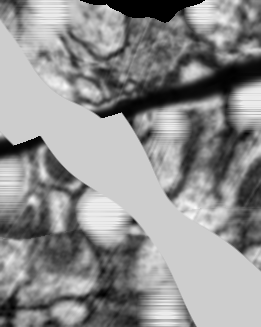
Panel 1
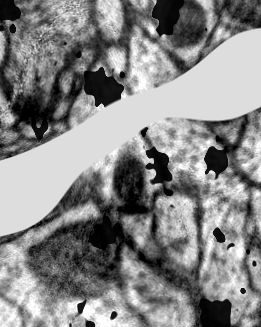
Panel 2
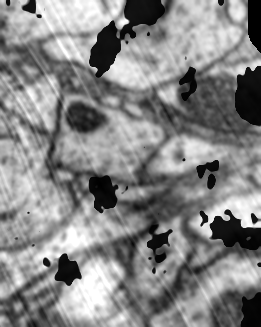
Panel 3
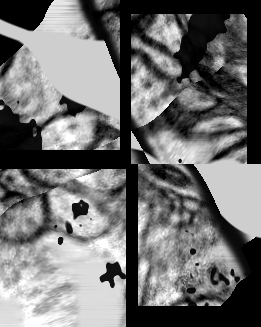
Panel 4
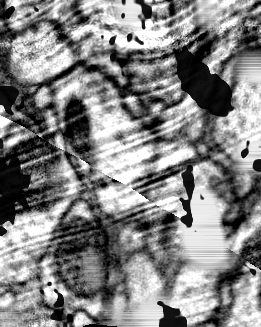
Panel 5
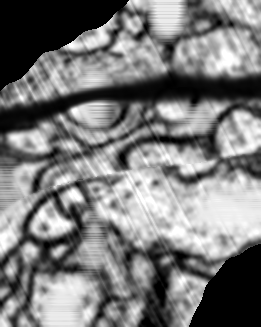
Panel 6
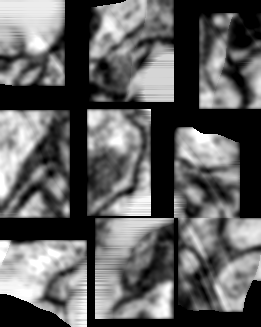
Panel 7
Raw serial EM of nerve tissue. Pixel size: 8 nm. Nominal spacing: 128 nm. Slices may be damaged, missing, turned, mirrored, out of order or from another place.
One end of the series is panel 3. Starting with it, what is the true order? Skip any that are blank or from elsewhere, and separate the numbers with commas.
3, 5, 1, 2, 7, 4, 6

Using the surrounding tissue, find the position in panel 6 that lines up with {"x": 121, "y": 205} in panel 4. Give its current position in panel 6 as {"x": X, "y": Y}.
{"x": 149, "y": 111}

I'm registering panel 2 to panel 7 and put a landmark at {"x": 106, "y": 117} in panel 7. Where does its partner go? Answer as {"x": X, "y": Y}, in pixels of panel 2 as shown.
{"x": 43, "y": 232}

